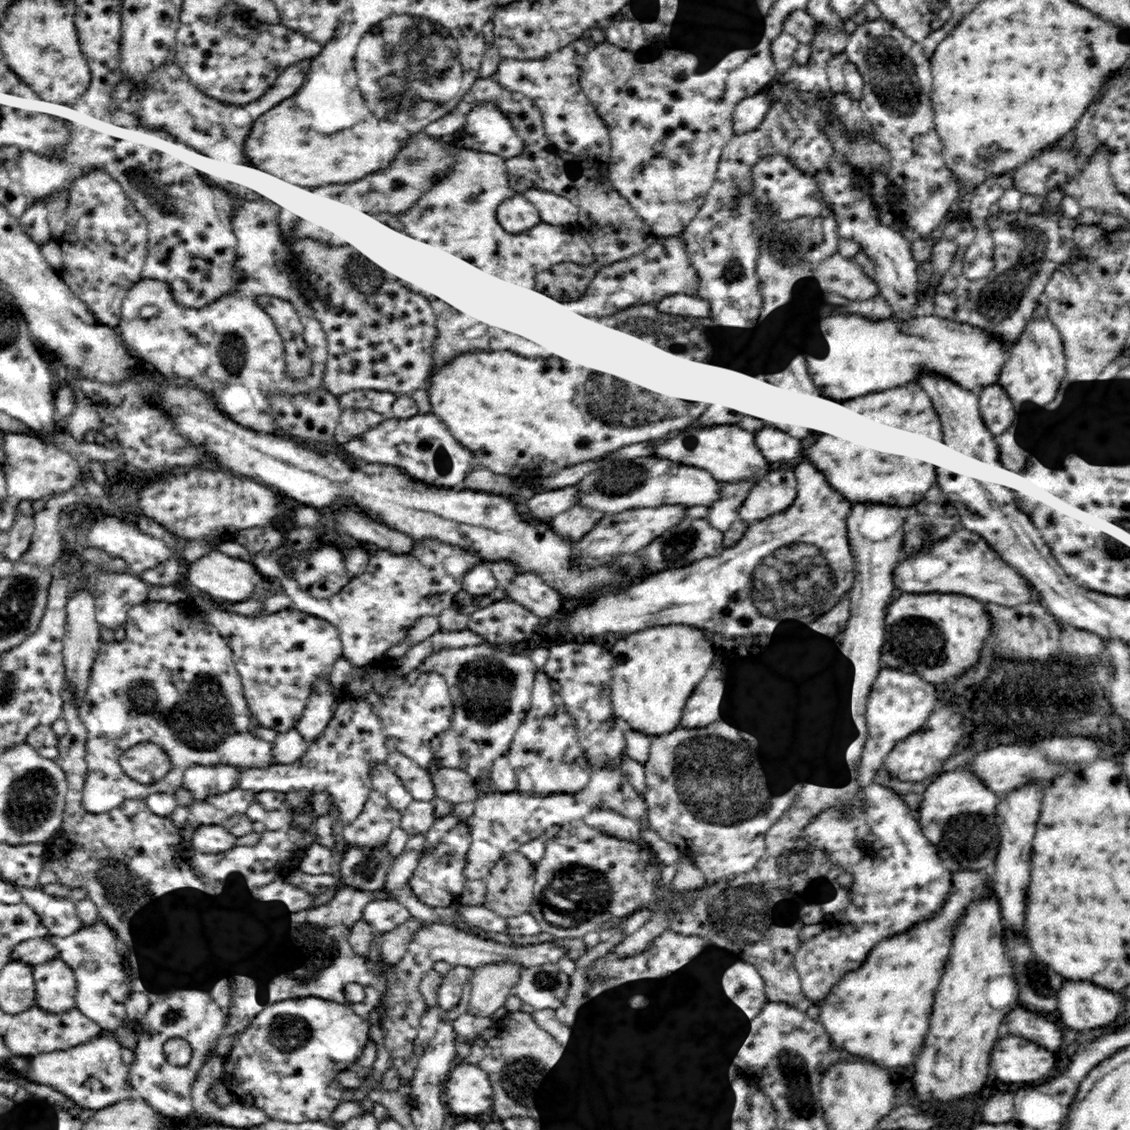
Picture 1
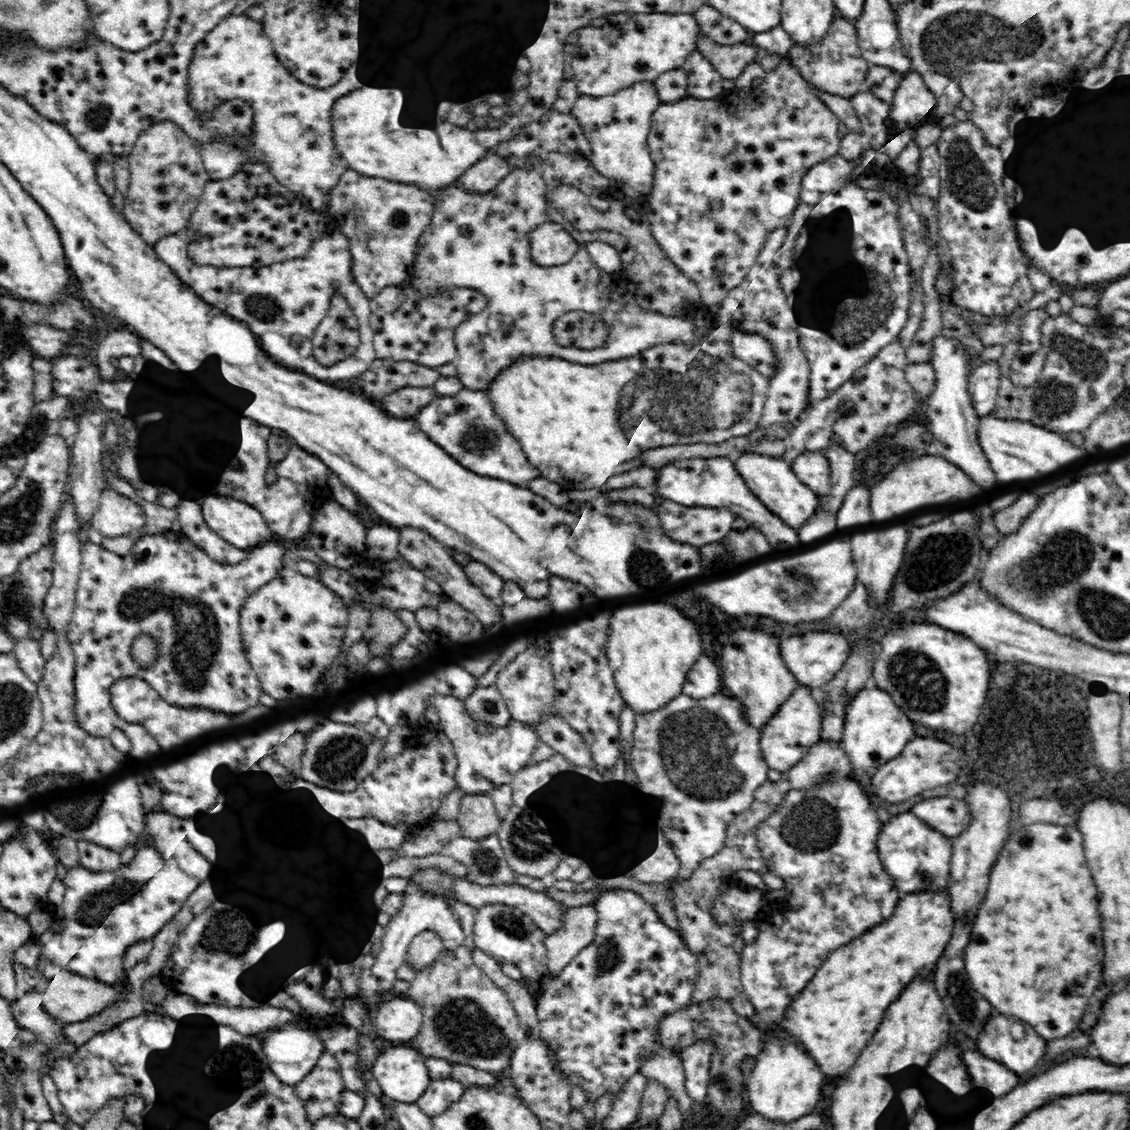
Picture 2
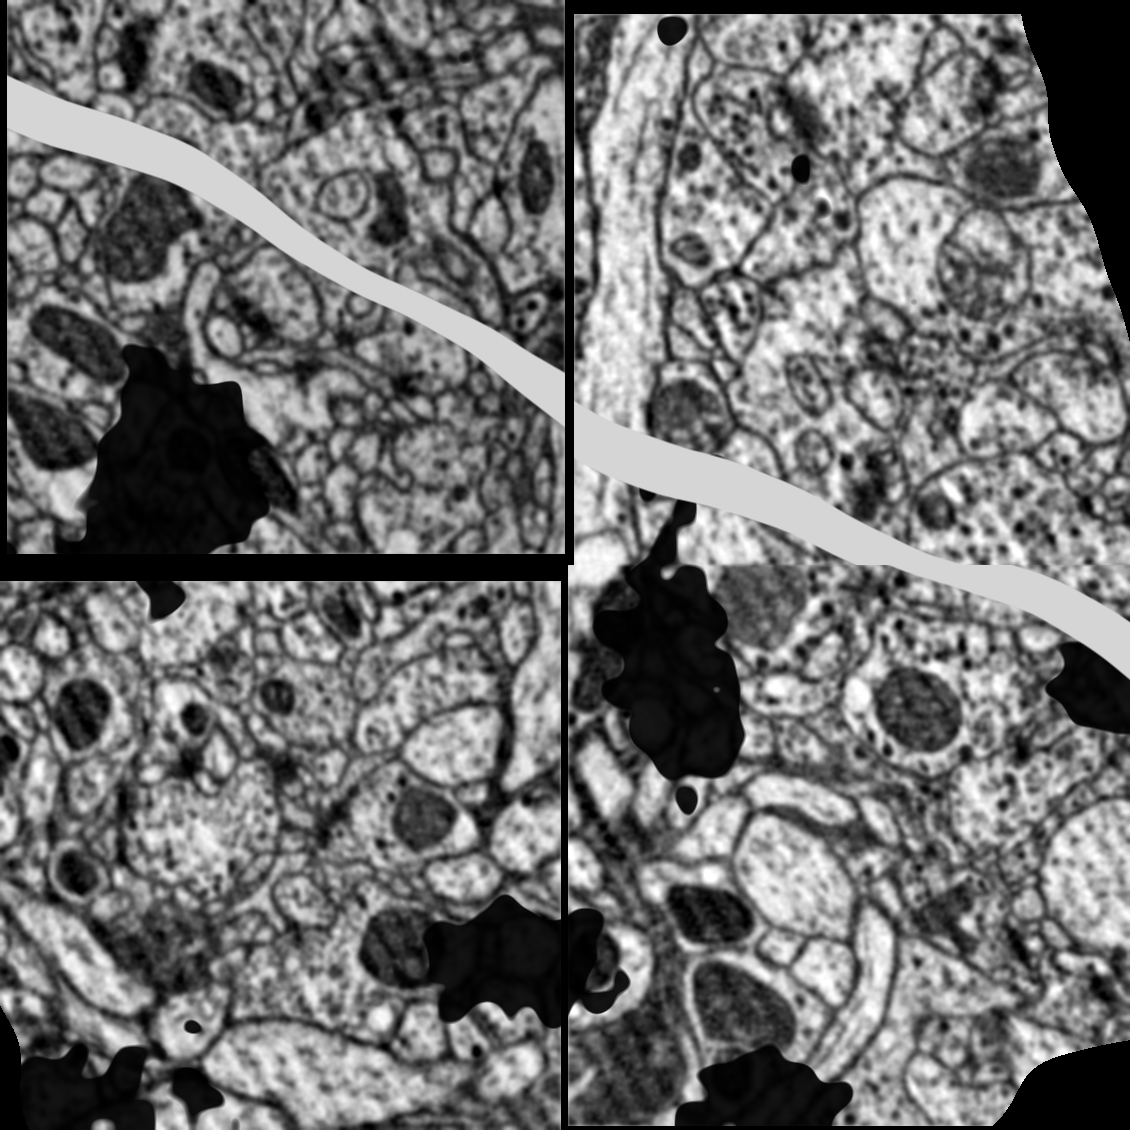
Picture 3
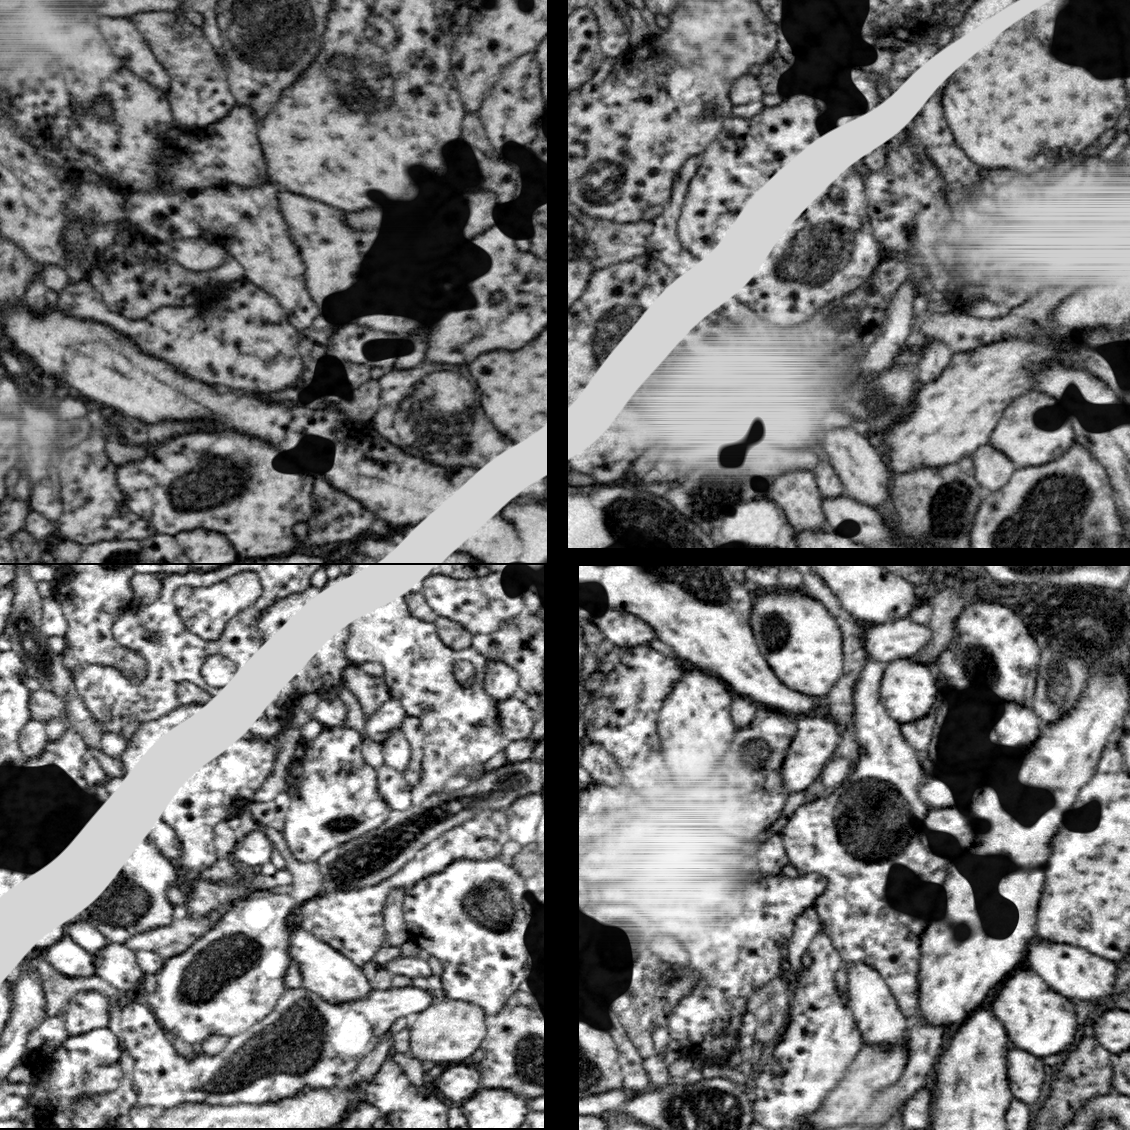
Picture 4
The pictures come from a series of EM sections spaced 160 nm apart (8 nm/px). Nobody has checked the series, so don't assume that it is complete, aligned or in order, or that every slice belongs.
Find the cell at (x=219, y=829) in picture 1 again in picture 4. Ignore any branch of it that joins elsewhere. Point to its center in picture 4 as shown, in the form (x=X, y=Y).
(x=255, y=849)

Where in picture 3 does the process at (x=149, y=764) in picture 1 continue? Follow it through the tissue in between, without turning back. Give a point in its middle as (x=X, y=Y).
(x=275, y=299)

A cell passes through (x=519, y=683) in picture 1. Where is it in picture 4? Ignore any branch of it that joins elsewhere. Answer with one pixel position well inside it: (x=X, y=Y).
(x=461, y=727)

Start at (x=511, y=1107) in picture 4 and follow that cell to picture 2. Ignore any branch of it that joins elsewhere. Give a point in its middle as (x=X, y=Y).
(x=402, y=1075)

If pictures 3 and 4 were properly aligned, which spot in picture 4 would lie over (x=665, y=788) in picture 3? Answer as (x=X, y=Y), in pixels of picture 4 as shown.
(x=813, y=522)

